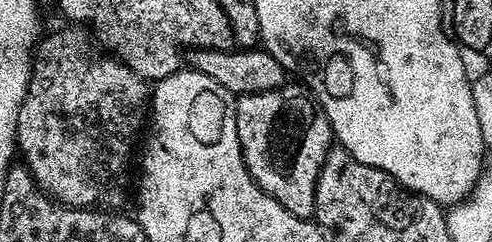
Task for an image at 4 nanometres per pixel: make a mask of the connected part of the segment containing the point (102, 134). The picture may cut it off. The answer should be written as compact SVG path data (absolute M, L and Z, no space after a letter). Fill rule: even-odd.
M77 24L66 27L66 30L57 30L54 34L46 33L36 47L33 71L19 108L16 149L20 157L21 154L25 157L22 158L24 165L29 167L33 179L50 198L67 206L121 208L129 194L129 157L133 154L133 137L141 121L144 118L146 121L151 90L131 68L98 49L88 29Z

